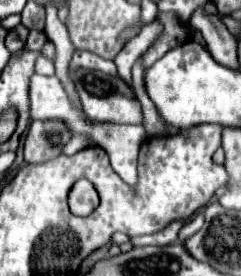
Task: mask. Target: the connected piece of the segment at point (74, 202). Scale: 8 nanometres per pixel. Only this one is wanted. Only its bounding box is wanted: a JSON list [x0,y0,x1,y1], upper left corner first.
[68,179,98,215]

